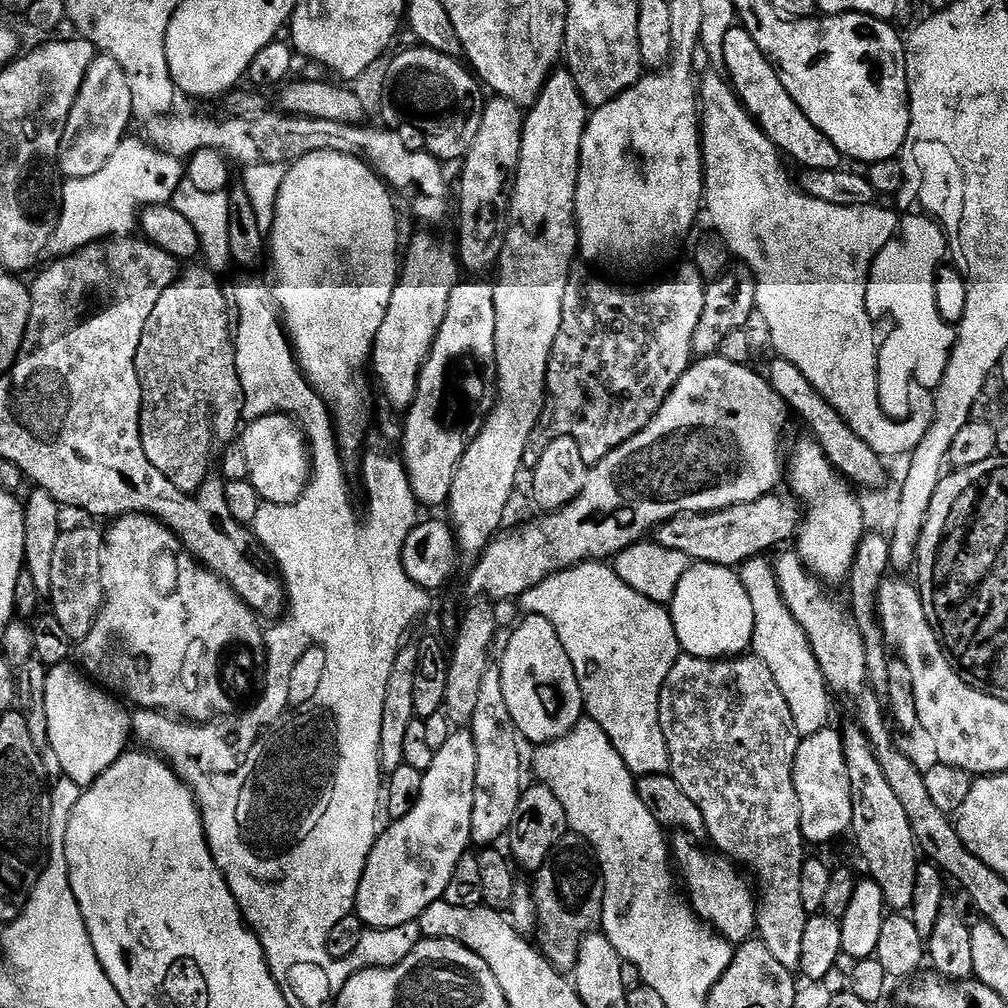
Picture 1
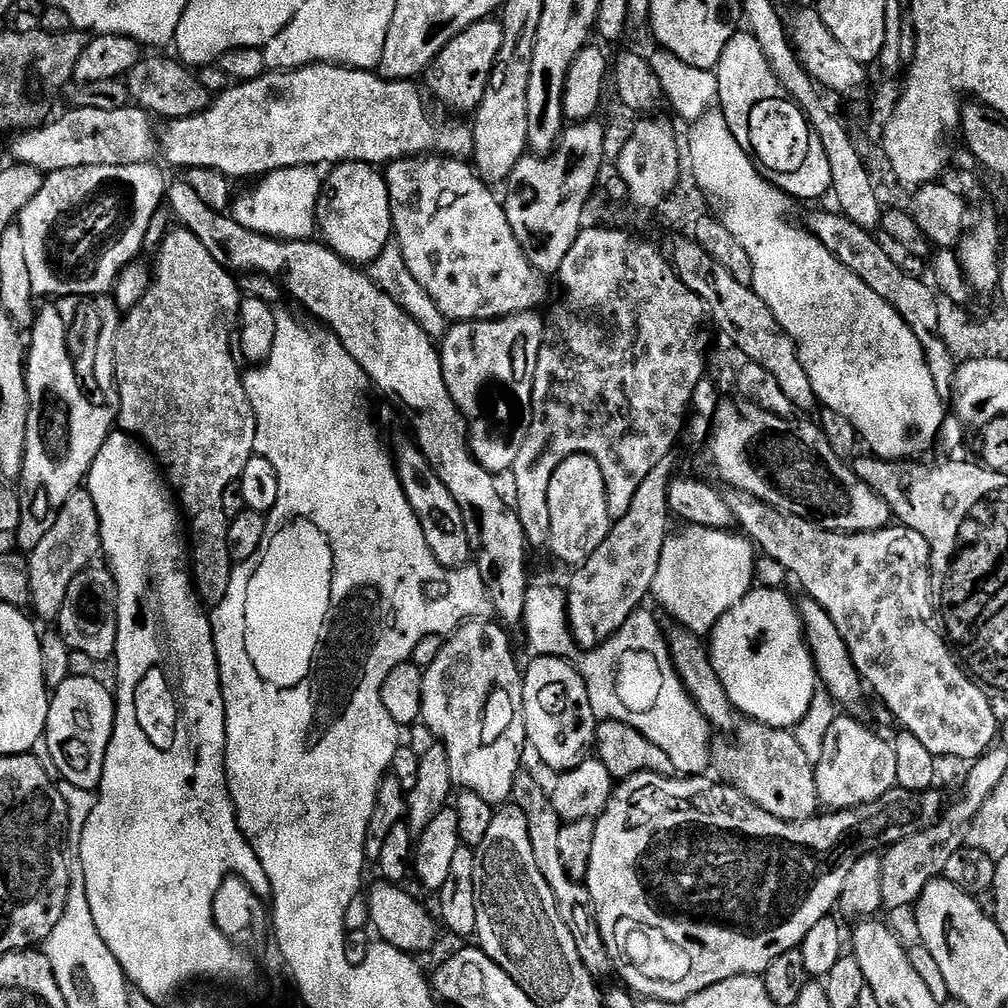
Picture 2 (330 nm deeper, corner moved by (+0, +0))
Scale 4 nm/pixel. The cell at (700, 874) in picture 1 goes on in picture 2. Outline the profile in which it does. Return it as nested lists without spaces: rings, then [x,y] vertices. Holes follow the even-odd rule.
[[[643,772],[615,785],[610,802],[601,816],[595,819],[594,850],[590,850],[590,870],[586,887],[592,906],[596,913],[596,925],[600,927],[602,938],[606,942],[606,950],[612,959],[615,975],[625,980],[623,983],[637,997],[644,1000],[661,1000],[666,1006],[679,1006],[686,998],[714,986],[718,982],[726,982],[726,978],[735,976],[760,976],[782,954],[800,947],[800,943],[810,934],[810,930],[822,918],[833,915],[839,905],[842,886],[846,877],[858,858],[875,853],[880,840],[884,846],[897,844],[935,824],[940,813],[946,807],[946,800],[939,796],[940,792],[929,790],[924,792],[908,792],[893,790],[880,800],[863,804],[857,808],[845,808],[831,814],[817,814],[802,822],[788,822],[782,818],[774,818],[774,814],[766,814],[754,802],[750,802],[737,788],[730,784],[708,780],[709,778],[677,778],[676,776],[659,776],[653,772]]]

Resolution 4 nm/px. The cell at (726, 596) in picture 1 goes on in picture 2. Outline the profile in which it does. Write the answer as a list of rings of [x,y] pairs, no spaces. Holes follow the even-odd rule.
[[[753,587],[712,627],[710,633],[710,651],[714,674],[726,690],[733,709],[744,715],[749,721],[765,724],[771,728],[795,729],[804,724],[806,710],[818,690],[816,663],[812,660],[812,651],[804,637],[804,624],[800,621],[800,609],[797,601],[784,593],[783,587]]]

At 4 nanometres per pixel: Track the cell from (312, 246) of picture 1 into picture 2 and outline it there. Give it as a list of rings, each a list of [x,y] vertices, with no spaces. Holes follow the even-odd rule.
[[[349,160],[337,164],[326,176],[326,187],[322,192],[322,232],[328,247],[335,250],[342,259],[357,266],[368,266],[375,262],[390,244],[394,236],[392,227],[392,203],[388,193],[388,181],[379,167]]]

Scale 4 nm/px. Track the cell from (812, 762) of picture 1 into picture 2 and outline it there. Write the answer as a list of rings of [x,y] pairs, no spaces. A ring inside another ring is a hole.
[[[837,715],[834,726],[826,733],[826,742],[822,742],[822,758],[815,764],[816,785],[821,805],[828,810],[857,808],[887,796],[897,787],[897,759],[895,750],[888,740],[884,741],[876,732],[871,732],[864,724],[859,724],[852,716]]]

